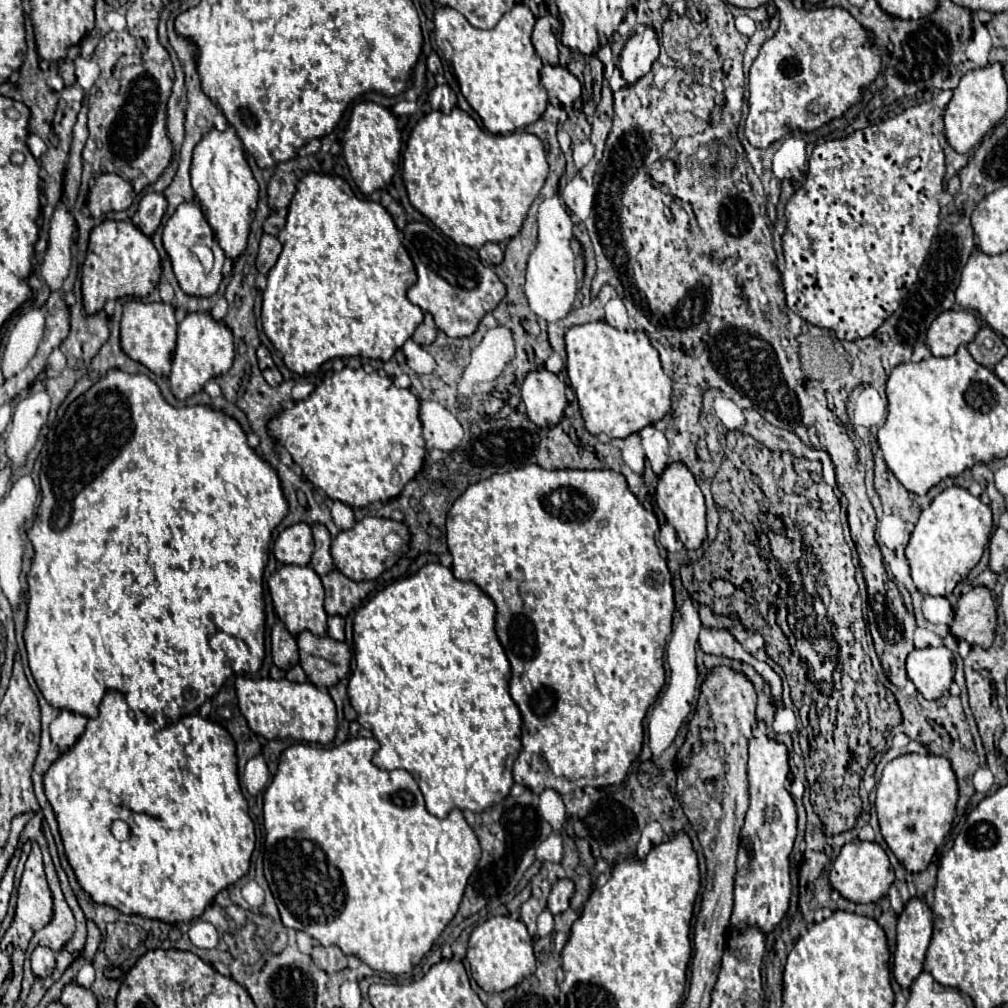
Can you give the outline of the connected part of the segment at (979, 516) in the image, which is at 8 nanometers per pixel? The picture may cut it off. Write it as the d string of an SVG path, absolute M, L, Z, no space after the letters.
M962 487L944 489L932 503L920 513L920 519L910 535L906 547L906 559L910 563L914 585L920 593L942 595L954 591L954 587L968 577L968 573L980 561L984 547L992 533L992 511L978 497L970 495Z

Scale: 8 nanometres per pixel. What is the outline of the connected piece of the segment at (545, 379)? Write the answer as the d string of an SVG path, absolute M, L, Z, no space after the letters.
M538 369L526 375L522 401L526 405L528 419L542 429L550 429L564 417L564 409L568 405L566 385L554 373Z

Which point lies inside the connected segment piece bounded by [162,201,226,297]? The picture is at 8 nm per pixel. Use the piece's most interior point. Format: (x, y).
(187, 226)

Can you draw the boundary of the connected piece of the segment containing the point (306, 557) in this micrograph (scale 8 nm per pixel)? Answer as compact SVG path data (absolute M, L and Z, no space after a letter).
M306 523L286 527L274 543L274 557L282 565L308 565L312 551L314 539L310 525Z

